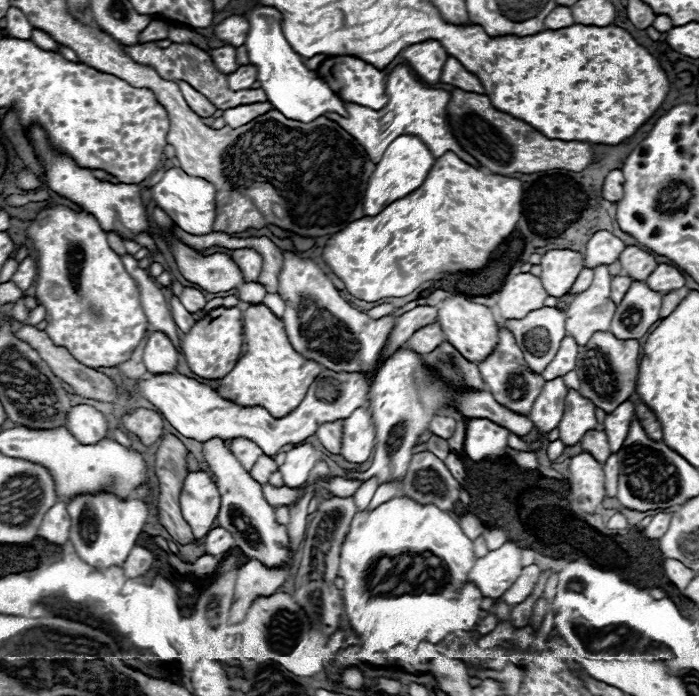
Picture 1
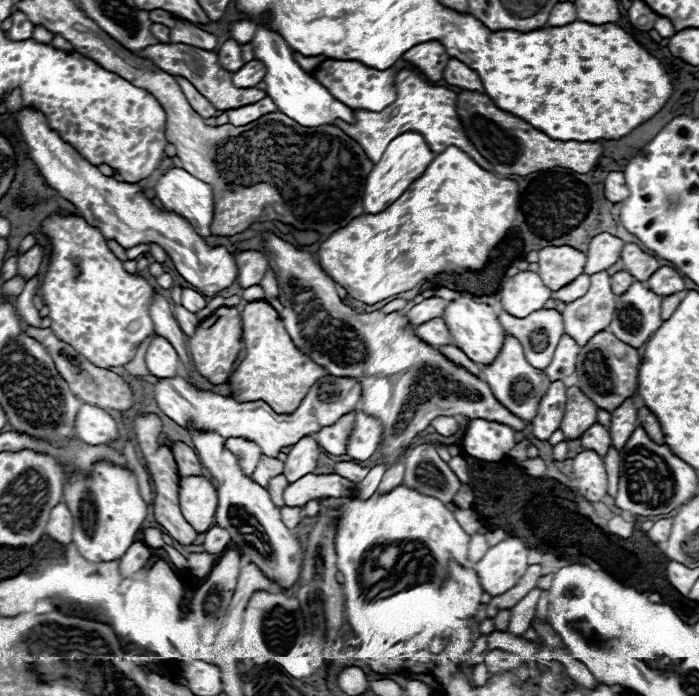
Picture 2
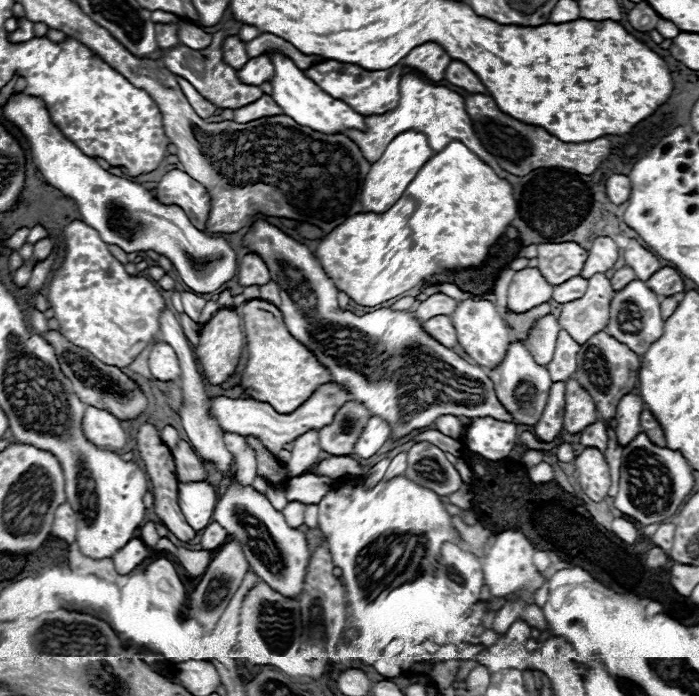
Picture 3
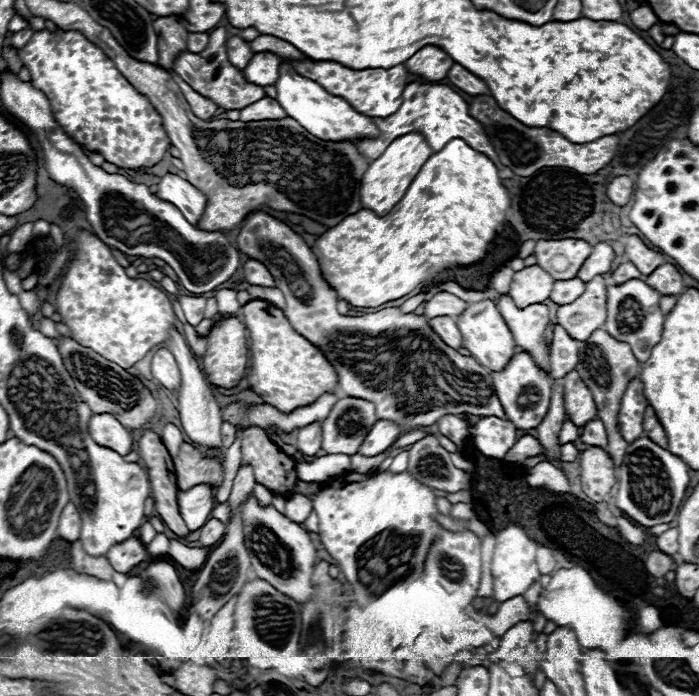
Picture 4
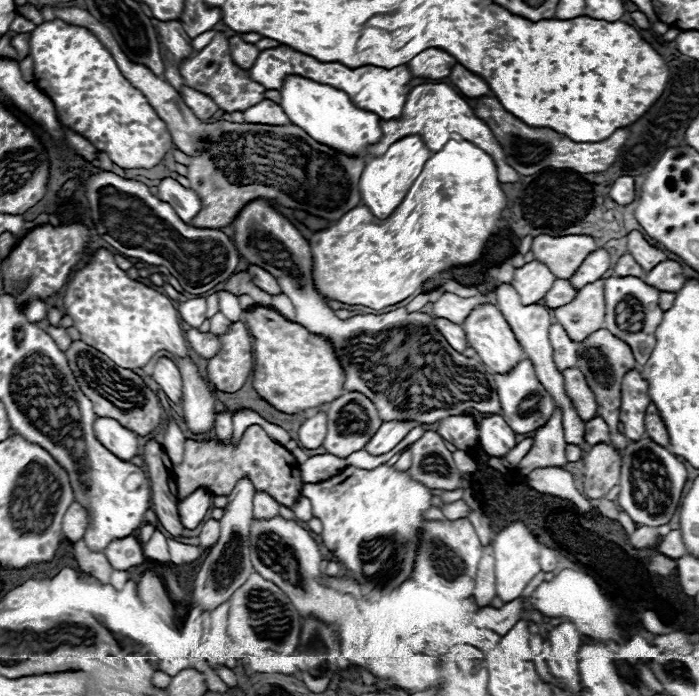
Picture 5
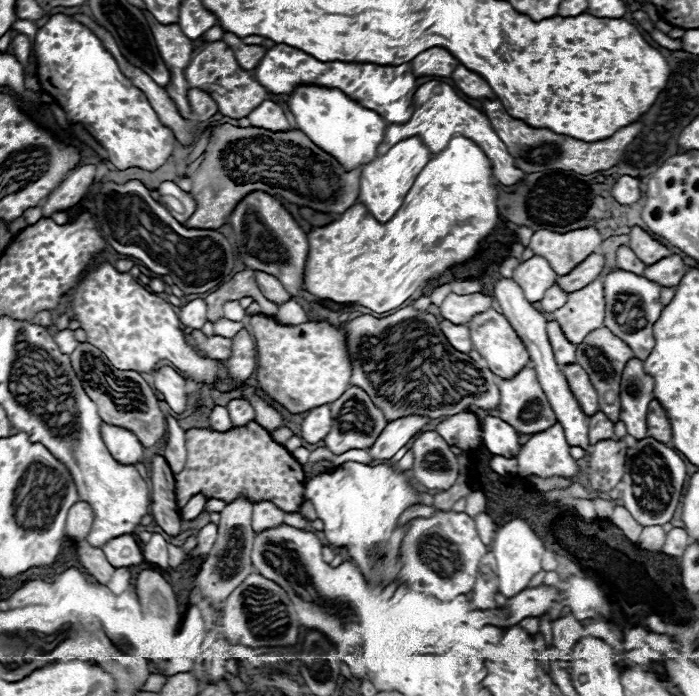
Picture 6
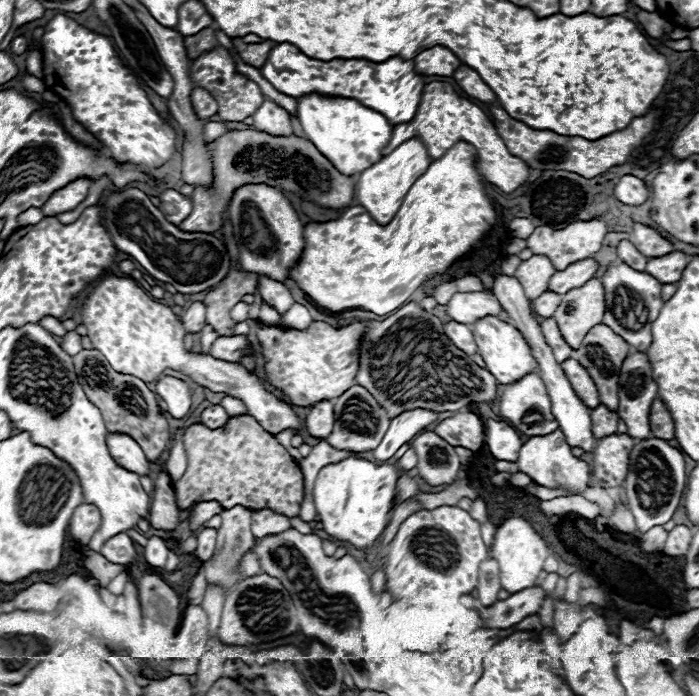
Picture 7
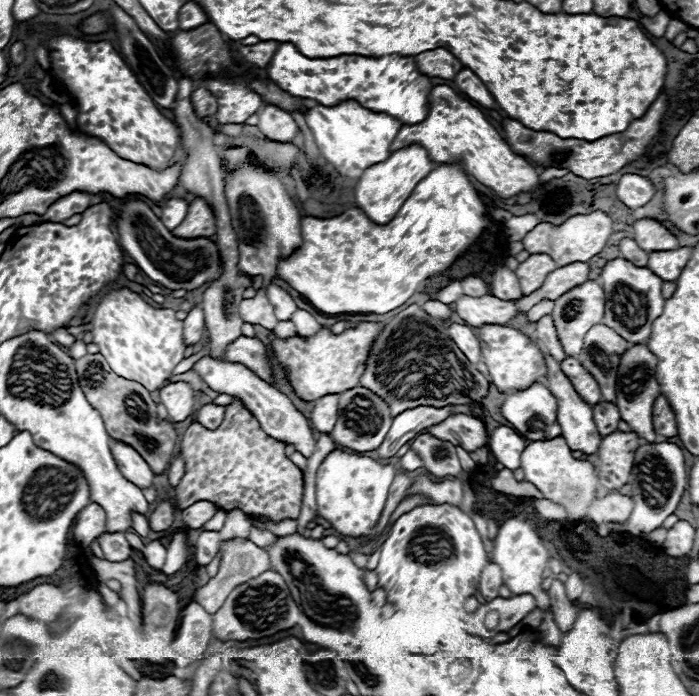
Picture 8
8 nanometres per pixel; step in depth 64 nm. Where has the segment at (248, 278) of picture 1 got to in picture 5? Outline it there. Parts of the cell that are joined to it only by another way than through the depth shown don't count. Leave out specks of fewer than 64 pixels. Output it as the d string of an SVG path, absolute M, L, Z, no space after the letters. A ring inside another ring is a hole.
M248 266L248 272L250 272L250 276L252 276L252 282L254 282L260 290L264 290L264 292L268 292L268 294L272 294L272 296L282 294L282 288L278 286L278 280L276 280L270 272L266 272L266 270L258 268L258 266Z

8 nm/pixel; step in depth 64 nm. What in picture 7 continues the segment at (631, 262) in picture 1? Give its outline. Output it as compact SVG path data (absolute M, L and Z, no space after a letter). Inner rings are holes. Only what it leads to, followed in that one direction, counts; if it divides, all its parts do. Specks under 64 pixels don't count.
M636 222L634 224L634 232L632 238L634 246L638 246L638 250L642 250L642 254L646 254L646 258L654 258L654 256L662 256L674 250L672 242L668 238L664 238L658 230Z

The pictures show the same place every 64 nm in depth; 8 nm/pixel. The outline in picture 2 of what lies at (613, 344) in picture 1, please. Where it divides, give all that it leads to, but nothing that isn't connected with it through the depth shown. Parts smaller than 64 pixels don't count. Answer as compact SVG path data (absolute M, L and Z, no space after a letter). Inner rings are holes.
M598 332L586 346L582 346L576 358L576 378L580 390L600 408L606 412L614 412L626 398L636 392L640 356L638 350L624 344L610 332Z

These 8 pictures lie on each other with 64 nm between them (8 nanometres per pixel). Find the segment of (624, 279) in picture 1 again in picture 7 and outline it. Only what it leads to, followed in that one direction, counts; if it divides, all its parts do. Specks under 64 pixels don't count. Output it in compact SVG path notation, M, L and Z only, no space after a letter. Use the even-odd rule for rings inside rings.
M622 240L618 244L618 258L622 262L626 262L628 266L634 266L634 270L644 270L646 268L646 262L648 262L648 258L642 256L638 252L638 248L630 240Z

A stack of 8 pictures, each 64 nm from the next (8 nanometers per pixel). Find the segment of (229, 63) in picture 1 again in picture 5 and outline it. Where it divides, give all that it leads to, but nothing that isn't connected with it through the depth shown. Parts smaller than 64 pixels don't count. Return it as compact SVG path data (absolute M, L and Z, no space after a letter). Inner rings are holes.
M230 36L228 44L230 44L232 60L244 70L248 70L256 62L256 58L260 56L260 50L254 44L246 44L240 36Z

